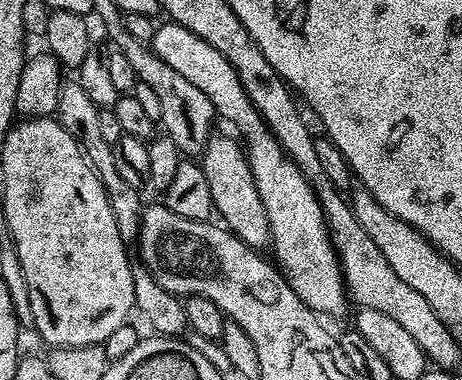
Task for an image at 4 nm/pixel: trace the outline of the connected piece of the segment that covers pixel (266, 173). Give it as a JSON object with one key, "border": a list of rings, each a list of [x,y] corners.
{"border":[[[170,20],[164,23],[164,26],[162,23],[156,29],[149,45],[158,58],[169,64],[169,68],[181,72],[181,76],[185,76],[193,88],[201,88],[201,92],[209,96],[220,119],[232,122],[239,129],[238,137],[247,152],[249,168],[253,172],[261,204],[265,204],[265,216],[269,220],[271,233],[269,246],[270,249],[275,249],[274,261],[282,270],[289,288],[293,288],[300,300],[320,316],[341,313],[349,306],[349,295],[343,284],[339,256],[331,242],[331,232],[327,229],[327,217],[323,214],[315,189],[281,148],[271,129],[263,123],[263,118],[249,100],[233,64],[229,64],[229,60],[225,60],[225,56],[221,56],[213,44],[205,44],[205,40],[201,40],[201,36],[189,28]]]}

